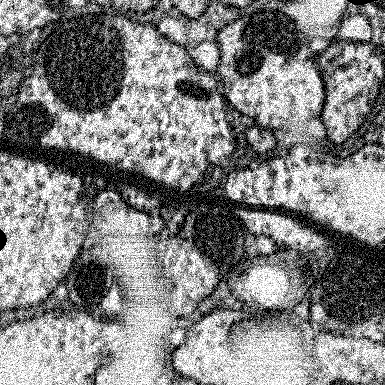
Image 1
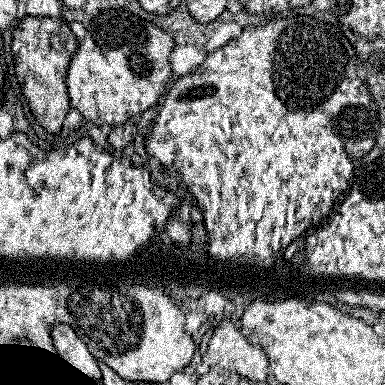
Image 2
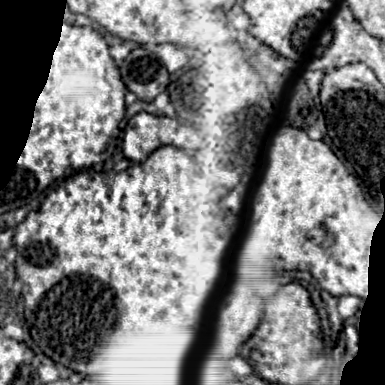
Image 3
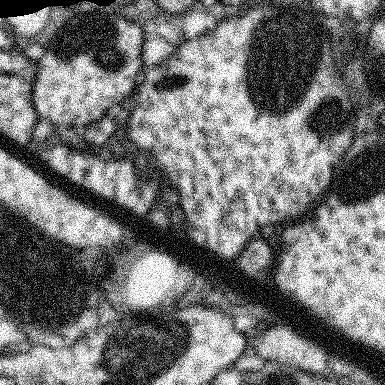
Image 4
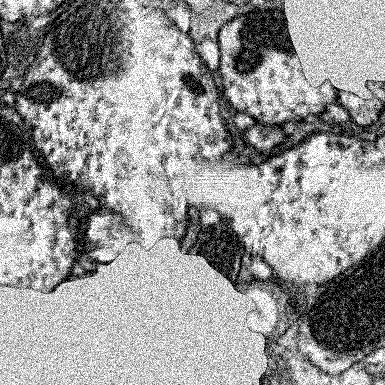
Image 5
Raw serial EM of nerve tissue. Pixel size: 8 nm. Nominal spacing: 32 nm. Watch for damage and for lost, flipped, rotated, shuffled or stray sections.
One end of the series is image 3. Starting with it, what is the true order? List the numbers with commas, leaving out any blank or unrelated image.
3, 5, 4, 1, 2

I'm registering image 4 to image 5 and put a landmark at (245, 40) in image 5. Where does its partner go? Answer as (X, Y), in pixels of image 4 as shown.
(110, 40)

